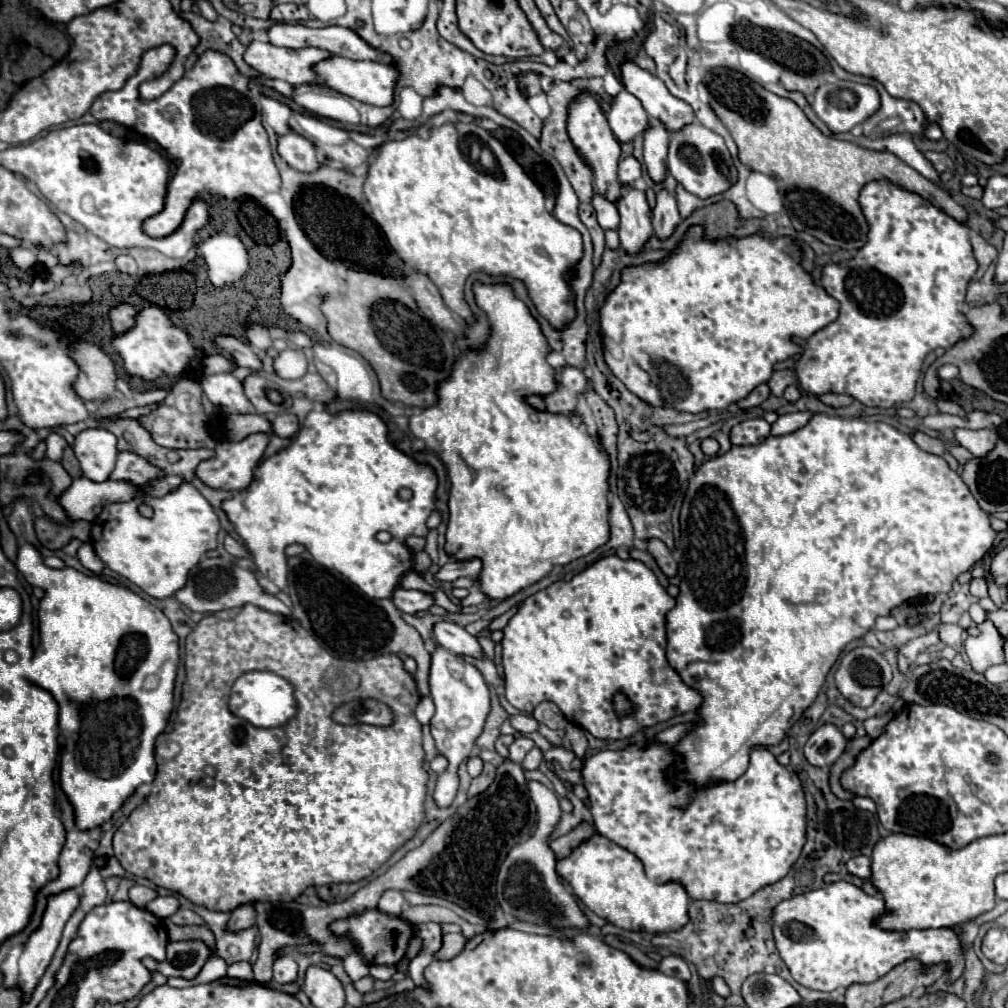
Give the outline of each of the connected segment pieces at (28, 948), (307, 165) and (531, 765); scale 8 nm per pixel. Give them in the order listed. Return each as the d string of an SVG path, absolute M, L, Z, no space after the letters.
M73 890L69 892L61 892L61 896L51 896L49 902L47 902L47 912L43 916L43 922L41 922L41 928L37 932L31 934L29 942L25 944L23 948L23 954L19 958L19 978L17 978L17 988L21 990L21 1002L29 1002L31 1000L31 994L35 992L41 976L45 974L57 946L59 946L59 940L61 940L61 932L63 932L63 926L65 922L69 920L69 916L73 914L73 910L77 908L79 904L79 898Z
M301 134L279 136L279 154L281 158L299 172L315 172L321 164L317 162L315 144Z
M533 748L533 750L525 756L525 760L521 762L521 766L523 766L525 770L537 770L541 760L543 760L543 752L541 752L539 748Z

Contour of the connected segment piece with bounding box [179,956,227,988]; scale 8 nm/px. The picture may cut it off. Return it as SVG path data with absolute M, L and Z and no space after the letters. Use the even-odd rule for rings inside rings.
M211 956L207 960L207 964L203 966L201 974L195 978L195 980L179 980L179 986L185 988L185 986L191 986L191 984L203 984L203 982L213 982L213 980L219 980L223 978L227 972L227 964L223 958L219 956Z

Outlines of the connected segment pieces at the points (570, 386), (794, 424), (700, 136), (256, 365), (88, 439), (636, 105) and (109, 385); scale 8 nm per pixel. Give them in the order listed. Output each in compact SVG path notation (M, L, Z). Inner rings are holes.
M563 368L563 378L557 382L557 390L547 396L525 396L525 402L535 410L553 414L573 414L579 394L585 394L587 380L579 368Z
M791 412L791 414L779 416L777 422L771 424L771 434L773 434L773 436L791 434L791 432L799 430L801 426L805 426L809 418L811 418L811 412Z
M693 124L693 128L685 128L669 140L669 172L687 192L703 200L723 194L737 182L737 168L723 138L701 124Z
M217 336L217 344L235 358L237 366L245 366L253 372L261 372L261 360L257 358L257 354L251 350L249 344L243 344L241 340L233 338L233 336Z
M89 428L75 436L73 444L75 458L87 476L93 482L107 480L115 468L117 458L117 438L103 428Z
M621 90L613 98L607 120L609 120L609 126L615 134L615 138L621 144L631 142L635 136L643 134L649 128L649 116L647 116L645 108L627 90Z
M77 342L73 346L73 358L79 362L81 372L75 382L75 392L83 400L107 400L117 390L115 366L109 354L89 342Z

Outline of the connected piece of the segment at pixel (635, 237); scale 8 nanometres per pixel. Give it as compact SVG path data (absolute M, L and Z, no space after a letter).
M625 188L623 196L617 200L617 210L621 214L621 248L627 254L637 256L643 250L645 242L653 236L645 192L639 188Z

